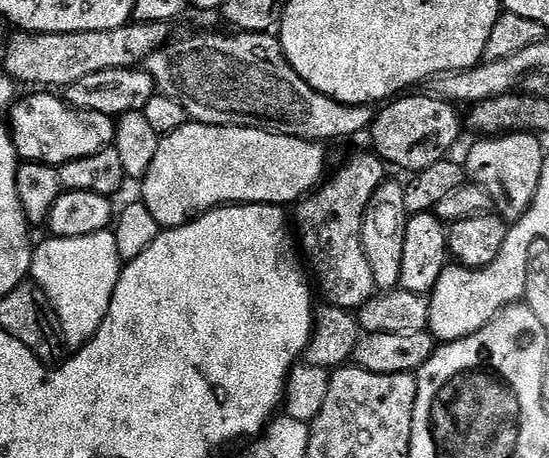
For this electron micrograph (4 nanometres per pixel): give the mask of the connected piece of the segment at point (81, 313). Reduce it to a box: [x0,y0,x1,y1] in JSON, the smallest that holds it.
[30,230,123,349]

